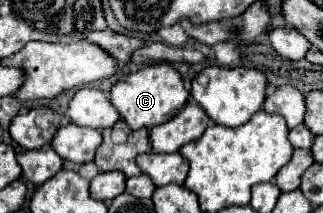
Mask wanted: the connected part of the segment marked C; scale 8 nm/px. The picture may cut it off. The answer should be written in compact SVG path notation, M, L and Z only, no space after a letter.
M154 64L146 66L138 72L128 74L126 78L118 80L110 90L110 102L118 110L120 118L128 124L130 130L140 128L154 128L172 116L176 116L188 102L188 90L184 88L184 82L180 74L170 64Z

